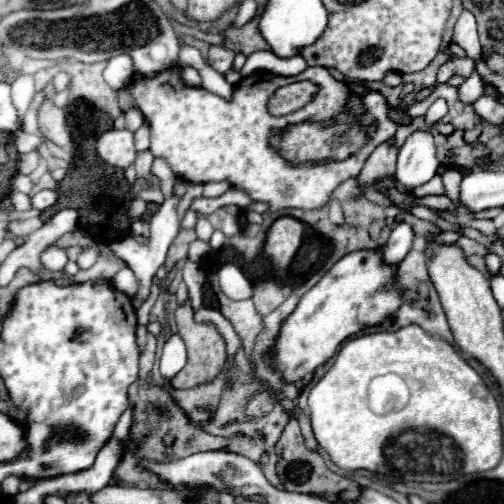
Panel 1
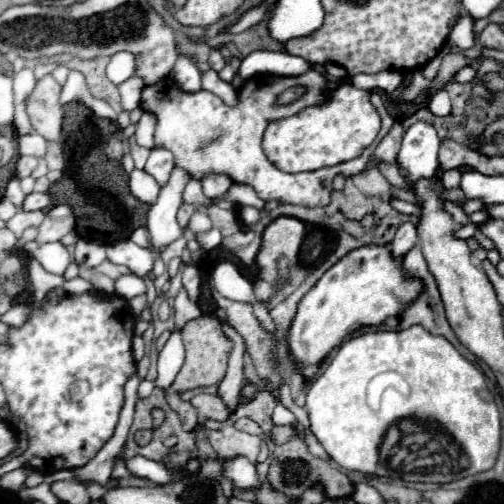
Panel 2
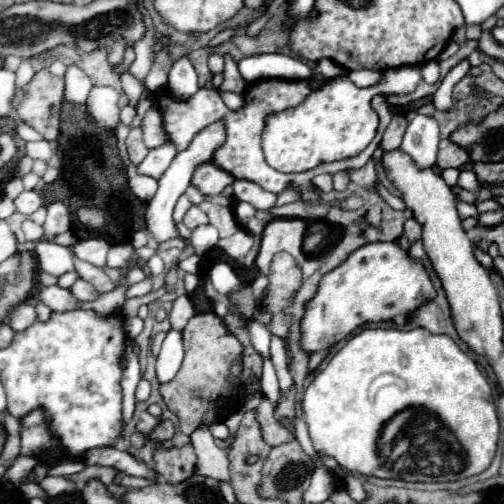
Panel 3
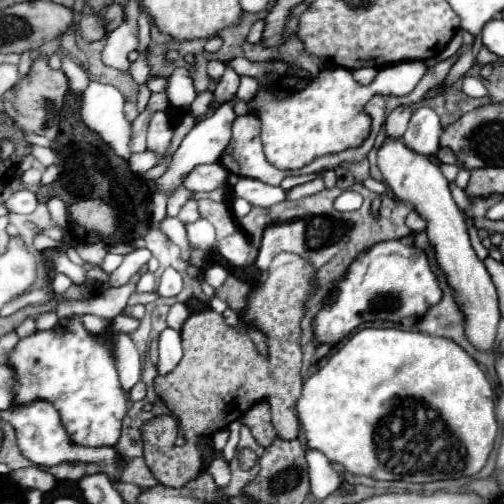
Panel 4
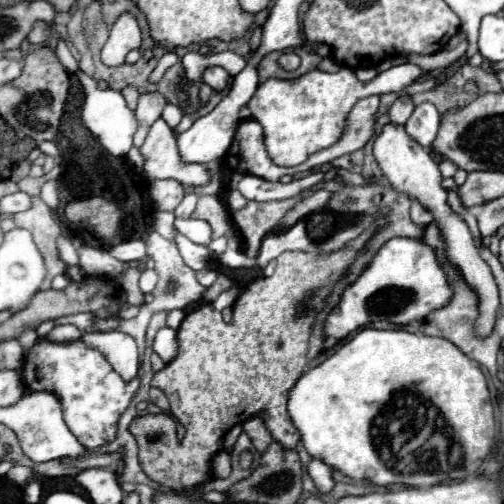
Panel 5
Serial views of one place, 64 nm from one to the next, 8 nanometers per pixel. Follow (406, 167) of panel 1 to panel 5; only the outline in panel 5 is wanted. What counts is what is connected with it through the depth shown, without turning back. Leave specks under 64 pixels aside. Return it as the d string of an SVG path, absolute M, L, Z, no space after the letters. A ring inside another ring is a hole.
M428 102L416 106L404 128L414 142L418 142L426 150L432 150L432 142L436 140L436 134L440 130L440 114L436 106Z

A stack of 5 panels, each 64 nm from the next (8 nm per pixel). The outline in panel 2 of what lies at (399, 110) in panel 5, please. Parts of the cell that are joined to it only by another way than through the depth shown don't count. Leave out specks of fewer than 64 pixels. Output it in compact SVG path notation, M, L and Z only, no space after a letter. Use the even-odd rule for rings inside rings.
M396 122L394 128L388 132L388 136L386 136L386 138L378 144L378 148L374 150L374 156L372 156L372 160L368 162L368 166L378 166L380 162L388 162L388 164L396 162L402 136L404 136L404 130L402 130L402 126Z

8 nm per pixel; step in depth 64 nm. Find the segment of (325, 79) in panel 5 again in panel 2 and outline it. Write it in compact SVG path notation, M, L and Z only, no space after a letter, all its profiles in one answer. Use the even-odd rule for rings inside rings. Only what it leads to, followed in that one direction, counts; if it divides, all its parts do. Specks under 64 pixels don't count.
M340 84L330 92L326 106L306 108L292 118L272 122L264 132L264 152L268 160L284 172L304 172L360 156L360 152L374 142L380 130L380 118L368 96L368 90L358 90L352 84Z

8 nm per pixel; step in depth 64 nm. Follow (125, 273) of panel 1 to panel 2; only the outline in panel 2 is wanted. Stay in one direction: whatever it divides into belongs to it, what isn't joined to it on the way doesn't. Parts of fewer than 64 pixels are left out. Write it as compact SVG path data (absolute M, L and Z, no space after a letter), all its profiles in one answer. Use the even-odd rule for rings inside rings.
M122 274L118 280L116 280L116 294L120 294L122 298L130 300L138 294L144 294L146 292L146 284L142 278L134 276L134 274Z

